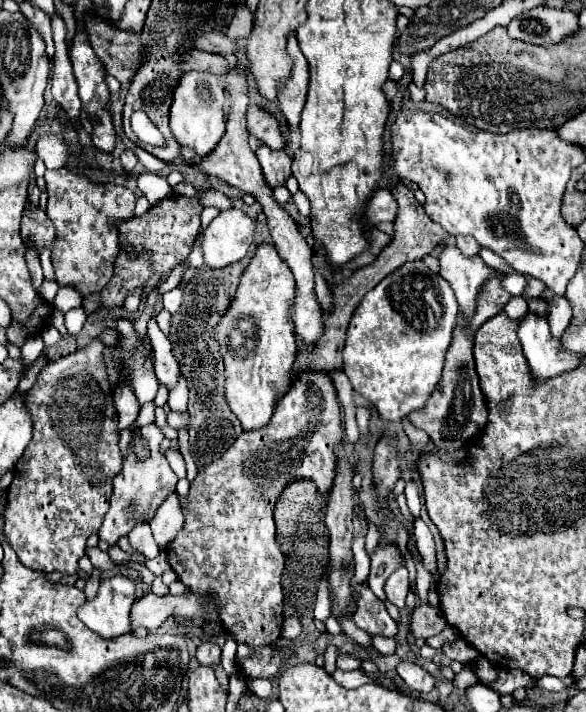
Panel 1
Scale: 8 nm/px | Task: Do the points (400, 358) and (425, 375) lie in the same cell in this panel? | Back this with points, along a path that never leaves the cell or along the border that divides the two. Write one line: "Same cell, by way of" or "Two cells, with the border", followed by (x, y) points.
Same cell, by way of (415, 363)

